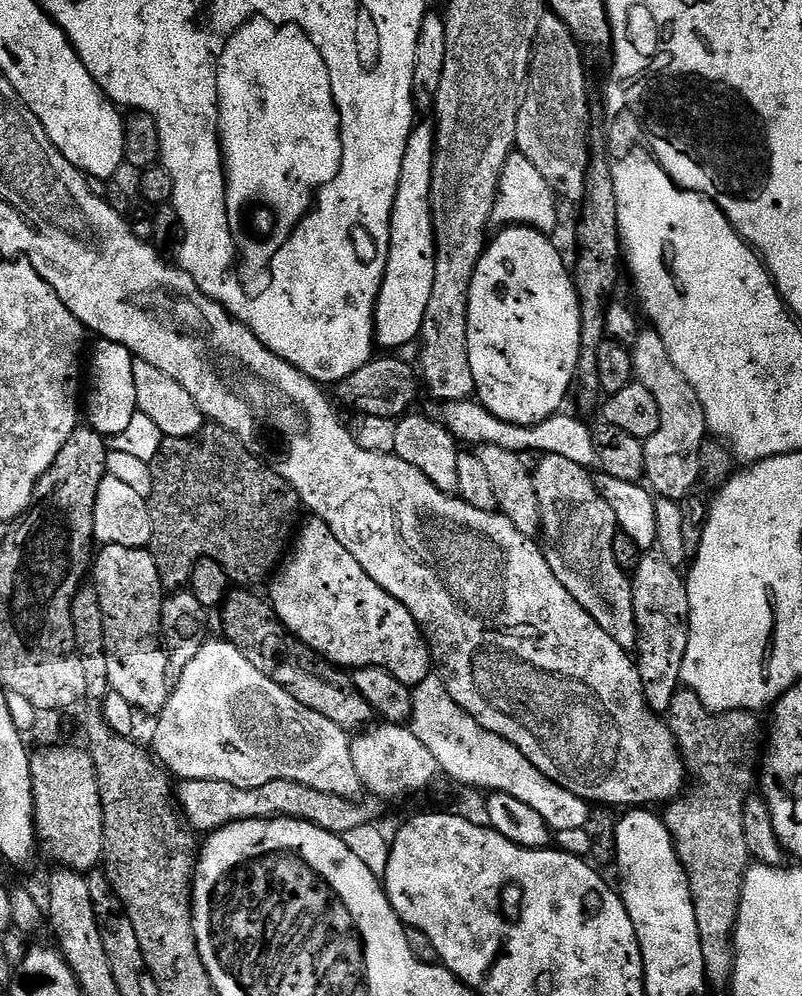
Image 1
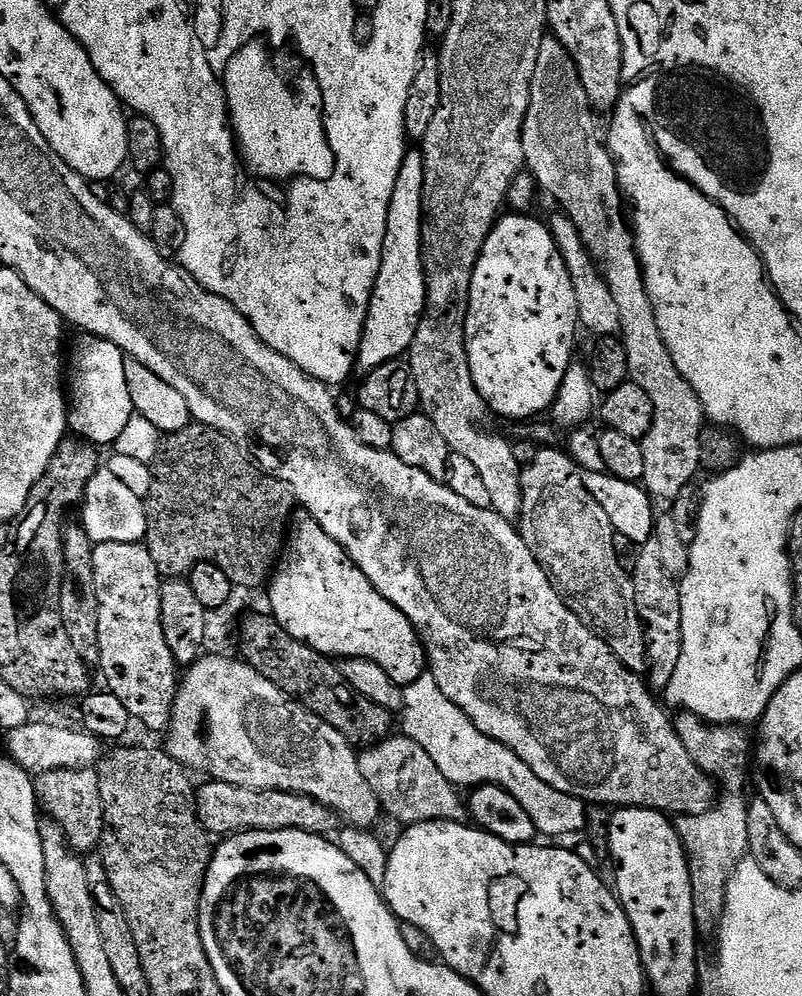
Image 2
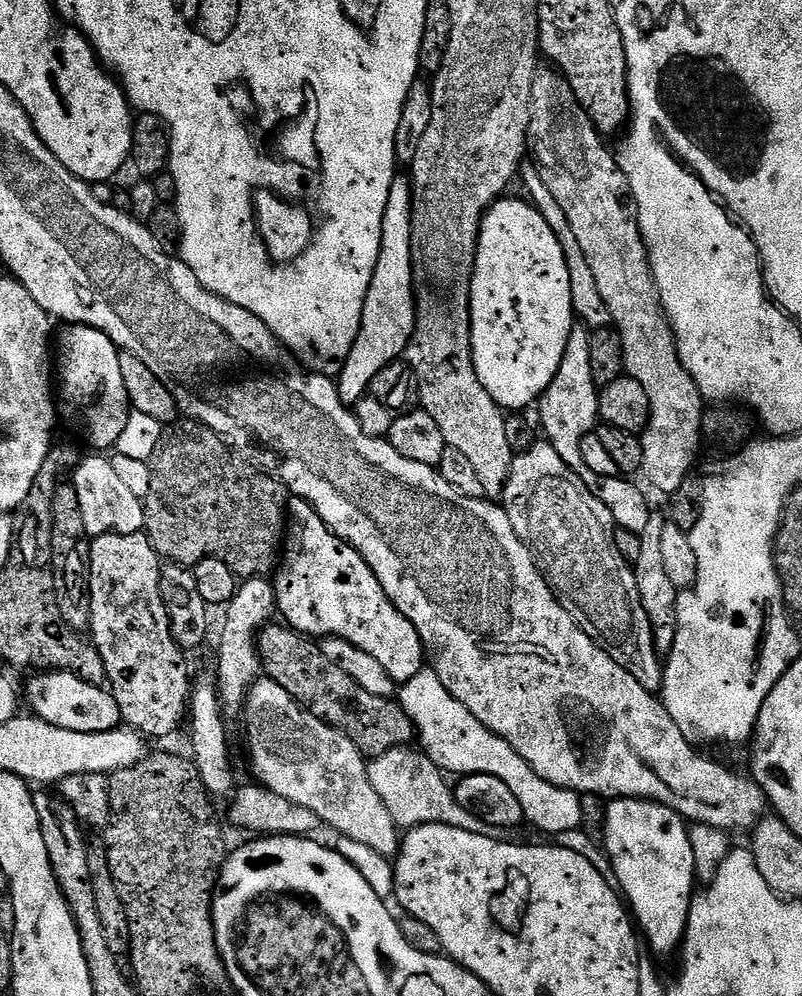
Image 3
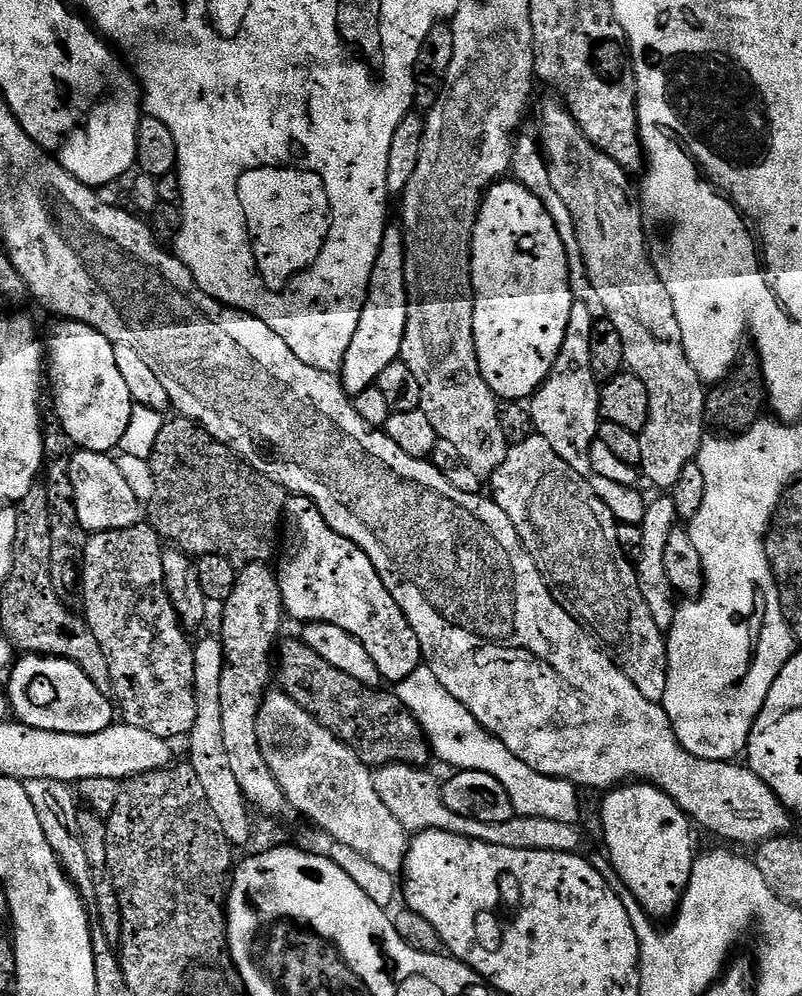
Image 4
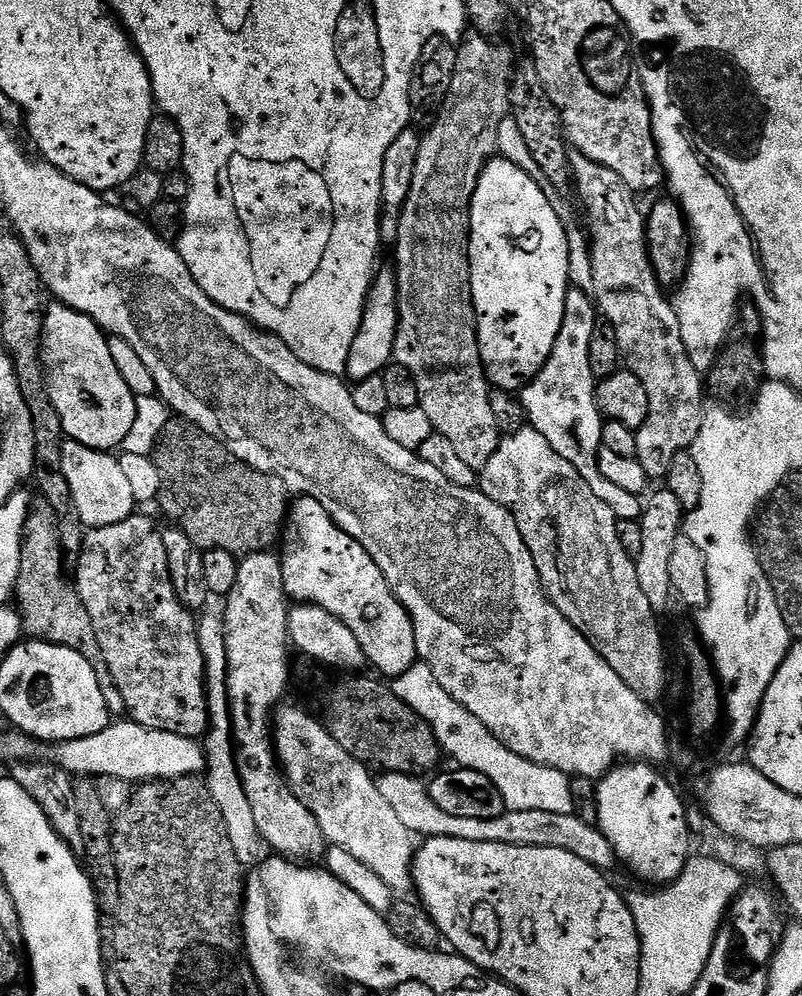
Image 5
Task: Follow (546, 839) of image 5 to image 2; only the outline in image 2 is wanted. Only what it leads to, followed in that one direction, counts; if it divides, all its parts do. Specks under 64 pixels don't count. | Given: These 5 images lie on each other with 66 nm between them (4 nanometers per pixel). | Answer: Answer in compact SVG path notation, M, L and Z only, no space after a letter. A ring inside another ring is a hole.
M393 734L387 740L365 747L359 758L362 778L366 778L370 790L379 798L381 809L387 815L389 812L400 826L425 824L431 820L464 822L469 819L465 801L456 793L459 792L457 785L442 778L442 770L434 766L434 758L409 736Z

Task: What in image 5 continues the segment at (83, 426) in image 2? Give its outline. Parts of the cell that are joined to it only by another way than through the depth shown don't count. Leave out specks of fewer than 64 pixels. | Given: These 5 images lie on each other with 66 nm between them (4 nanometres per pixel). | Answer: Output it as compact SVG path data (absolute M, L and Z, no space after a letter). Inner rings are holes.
M52 302L47 305L44 314L44 339L42 341L42 359L48 377L48 393L54 402L54 410L58 410L58 418L64 427L65 437L77 440L82 446L96 448L99 452L111 453L112 448L119 449L123 445L126 434L130 434L130 426L134 426L137 396L122 382L122 374L118 374L118 366L114 366L114 358L110 358L109 337L86 314L68 308L65 304Z

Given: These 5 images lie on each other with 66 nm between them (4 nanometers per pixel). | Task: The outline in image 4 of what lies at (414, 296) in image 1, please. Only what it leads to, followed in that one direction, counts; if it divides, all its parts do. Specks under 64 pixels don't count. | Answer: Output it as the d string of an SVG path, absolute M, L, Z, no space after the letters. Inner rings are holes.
M389 227L384 233L382 246L378 250L378 258L370 278L362 318L358 322L358 330L354 330L350 350L346 350L344 364L338 373L340 383L352 398L362 394L362 390L373 387L382 370L386 370L386 366L400 359L402 338L406 334L408 325L408 291L406 290L404 233L399 227L396 228Z

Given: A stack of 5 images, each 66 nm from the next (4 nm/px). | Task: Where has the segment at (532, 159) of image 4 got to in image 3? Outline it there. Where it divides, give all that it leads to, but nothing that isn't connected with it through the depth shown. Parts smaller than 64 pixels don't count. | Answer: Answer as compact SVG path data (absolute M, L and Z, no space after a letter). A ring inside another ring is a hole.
M526 162L521 165L519 177L527 190L526 193L539 213L542 214L546 222L549 223L550 228L554 230L555 236L559 240L559 244L566 254L567 268L570 270L571 280L571 298L573 313L581 320L587 327L594 330L599 330L604 327L609 327L612 324L612 315L606 302L602 300L600 292L598 292L597 282L594 279L594 274L591 273L590 265L586 262L586 256L582 253L582 246L578 245L578 238L575 237L574 230L570 227L569 218L566 212L562 210L562 206L554 199L554 194L546 186L545 180L541 178L540 169L532 162Z

